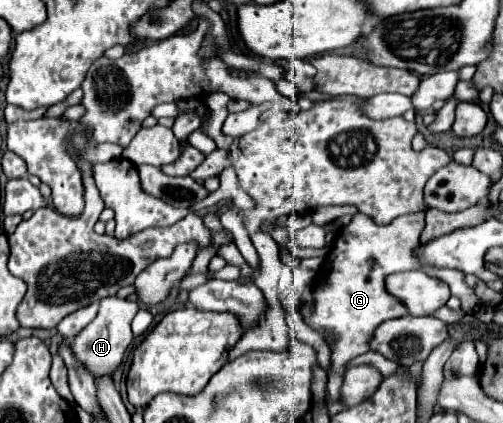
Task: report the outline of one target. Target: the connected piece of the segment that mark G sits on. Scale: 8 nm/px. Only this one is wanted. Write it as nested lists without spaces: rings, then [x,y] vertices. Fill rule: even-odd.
[[[416,212],[416,214],[406,214],[406,216],[398,216],[396,220],[392,220],[386,226],[376,224],[370,216],[364,214],[356,214],[352,218],[352,222],[348,226],[344,226],[342,230],[336,232],[334,244],[326,256],[326,262],[322,264],[320,272],[314,278],[312,284],[312,316],[304,318],[304,322],[324,334],[328,332],[332,336],[332,344],[330,344],[330,368],[328,368],[328,398],[332,402],[338,400],[340,394],[340,386],[342,386],[342,376],[346,372],[346,366],[352,358],[368,352],[368,342],[372,338],[372,332],[378,324],[382,324],[384,320],[390,318],[400,318],[406,314],[406,308],[402,306],[402,302],[394,300],[386,290],[384,290],[384,278],[388,274],[394,272],[404,272],[404,270],[416,270],[420,268],[418,258],[414,258],[414,248],[420,244],[420,232],[424,230],[424,212]]]

